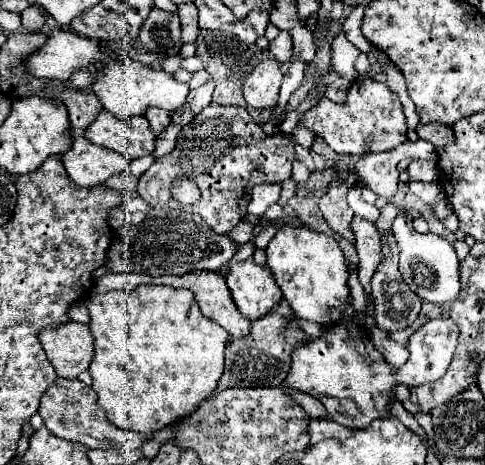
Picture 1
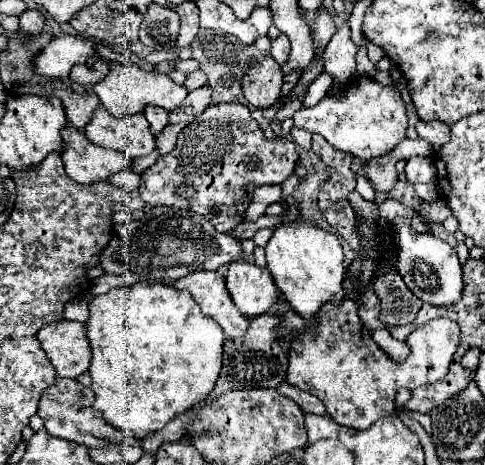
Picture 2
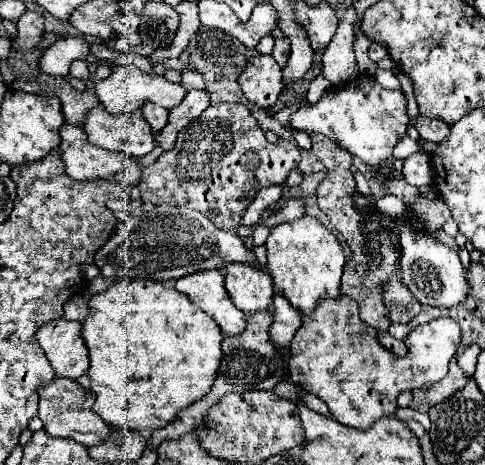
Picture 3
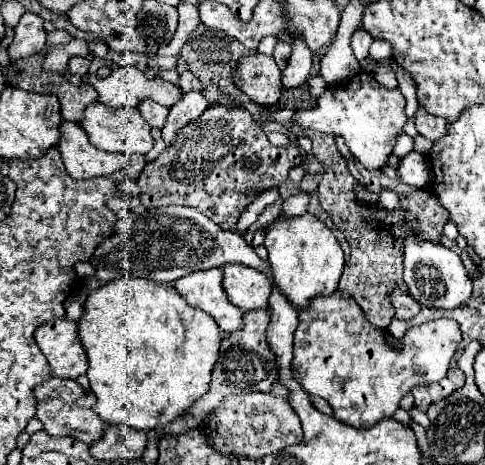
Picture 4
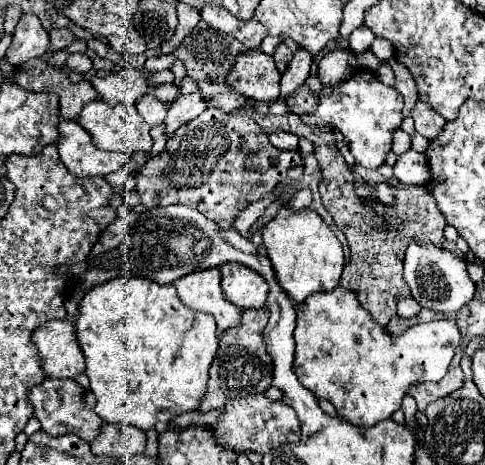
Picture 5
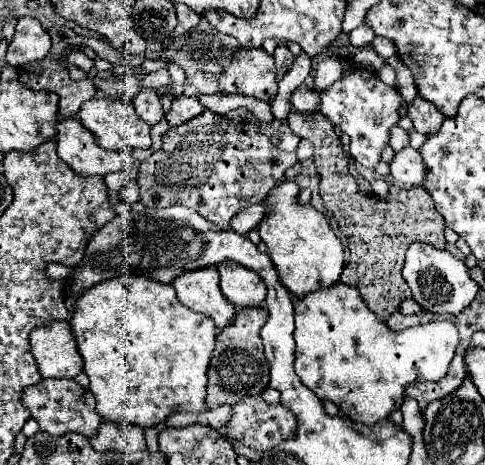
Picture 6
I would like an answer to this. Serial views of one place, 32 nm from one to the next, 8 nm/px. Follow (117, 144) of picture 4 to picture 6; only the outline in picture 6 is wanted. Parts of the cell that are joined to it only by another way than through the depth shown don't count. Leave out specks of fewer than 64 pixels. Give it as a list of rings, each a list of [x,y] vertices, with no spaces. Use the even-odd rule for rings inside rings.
[[[108,98],[88,100],[82,104],[82,108],[78,112],[78,120],[80,120],[80,124],[84,124],[86,130],[90,130],[94,134],[94,138],[98,140],[98,144],[104,150],[132,152],[134,148],[150,148],[150,144],[152,144],[150,126],[136,114],[134,106],[124,104],[120,100],[108,100]]]

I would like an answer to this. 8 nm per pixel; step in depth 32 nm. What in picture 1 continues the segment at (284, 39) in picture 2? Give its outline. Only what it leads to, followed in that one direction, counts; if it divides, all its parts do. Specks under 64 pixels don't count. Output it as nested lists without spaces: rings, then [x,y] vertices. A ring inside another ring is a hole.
[[[280,32],[270,42],[270,52],[276,56],[278,62],[288,62],[292,56],[292,36],[288,32]]]

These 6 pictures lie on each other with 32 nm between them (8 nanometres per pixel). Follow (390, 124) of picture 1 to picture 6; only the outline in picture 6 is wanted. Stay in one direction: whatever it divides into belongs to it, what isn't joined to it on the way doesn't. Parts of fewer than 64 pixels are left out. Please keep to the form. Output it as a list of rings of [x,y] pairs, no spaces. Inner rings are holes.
[[[352,72],[338,80],[336,86],[330,86],[330,90],[320,96],[320,100],[318,114],[326,116],[334,126],[350,136],[350,152],[354,160],[366,168],[374,168],[380,162],[382,150],[390,144],[390,128],[400,120],[400,92],[380,82],[380,78],[372,72],[366,72],[366,78],[364,72]]]

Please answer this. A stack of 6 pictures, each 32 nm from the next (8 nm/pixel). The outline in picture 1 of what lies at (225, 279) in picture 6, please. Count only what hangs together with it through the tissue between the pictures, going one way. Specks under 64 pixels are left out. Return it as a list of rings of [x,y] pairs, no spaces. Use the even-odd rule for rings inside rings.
[[[254,260],[232,264],[226,284],[238,310],[248,320],[258,320],[280,304],[282,292],[268,266],[258,266]]]

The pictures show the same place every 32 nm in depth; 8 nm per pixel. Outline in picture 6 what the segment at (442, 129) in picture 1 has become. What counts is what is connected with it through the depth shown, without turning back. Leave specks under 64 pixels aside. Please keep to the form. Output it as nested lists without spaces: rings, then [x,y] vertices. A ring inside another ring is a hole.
[[[420,96],[410,106],[408,116],[414,122],[414,130],[424,136],[436,134],[444,122],[444,116],[440,116],[440,112],[436,112],[436,108],[432,108],[432,104],[428,104],[426,100],[420,100]]]

